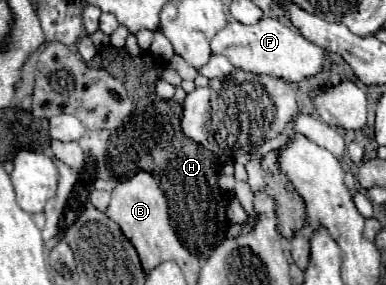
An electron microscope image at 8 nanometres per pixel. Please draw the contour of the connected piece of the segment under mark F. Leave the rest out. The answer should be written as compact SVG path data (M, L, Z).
M261 18L257 24L245 26L237 20L231 20L211 42L213 54L227 56L237 68L253 72L253 74L269 74L275 78L283 78L287 82L299 82L303 78L319 74L323 68L335 66L329 52L301 34L297 34L293 28L285 26L277 18Z

